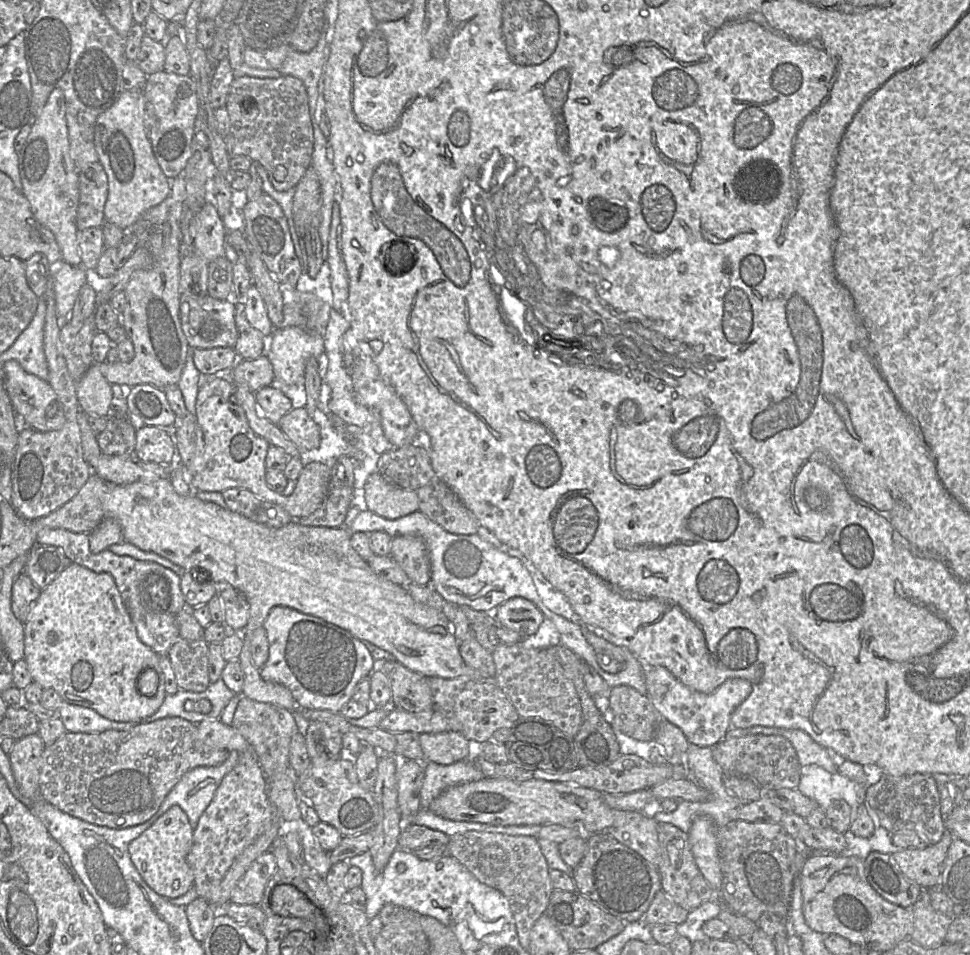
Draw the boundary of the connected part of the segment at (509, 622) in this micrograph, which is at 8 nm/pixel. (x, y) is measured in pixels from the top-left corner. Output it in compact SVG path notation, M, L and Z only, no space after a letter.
M513 597L499 605L494 615L506 628L527 637L537 632L544 620L540 609L523 597Z

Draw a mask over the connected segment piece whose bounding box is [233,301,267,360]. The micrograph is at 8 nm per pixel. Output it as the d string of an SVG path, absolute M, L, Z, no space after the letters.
M235 301L235 324L237 341L233 347L241 360L254 360L266 352L266 340L260 331L254 329L245 314L245 305Z

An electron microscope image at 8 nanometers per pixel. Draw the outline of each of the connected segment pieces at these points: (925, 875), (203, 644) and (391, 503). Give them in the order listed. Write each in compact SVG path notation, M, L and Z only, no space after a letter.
M947 829L936 844L923 849L895 849L891 857L902 873L921 888L937 888L948 849L954 839Z
M179 638L170 647L168 656L179 689L200 693L208 688L210 684L208 672L208 645L209 643L204 638L195 641Z
M379 473L371 474L363 488L367 510L387 519L397 519L413 513L419 508L417 494L398 487Z

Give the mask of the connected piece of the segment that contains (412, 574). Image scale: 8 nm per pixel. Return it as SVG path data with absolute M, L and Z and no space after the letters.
M419 536L394 537L390 556L399 564L412 583L428 585L431 580L431 564L425 541Z

